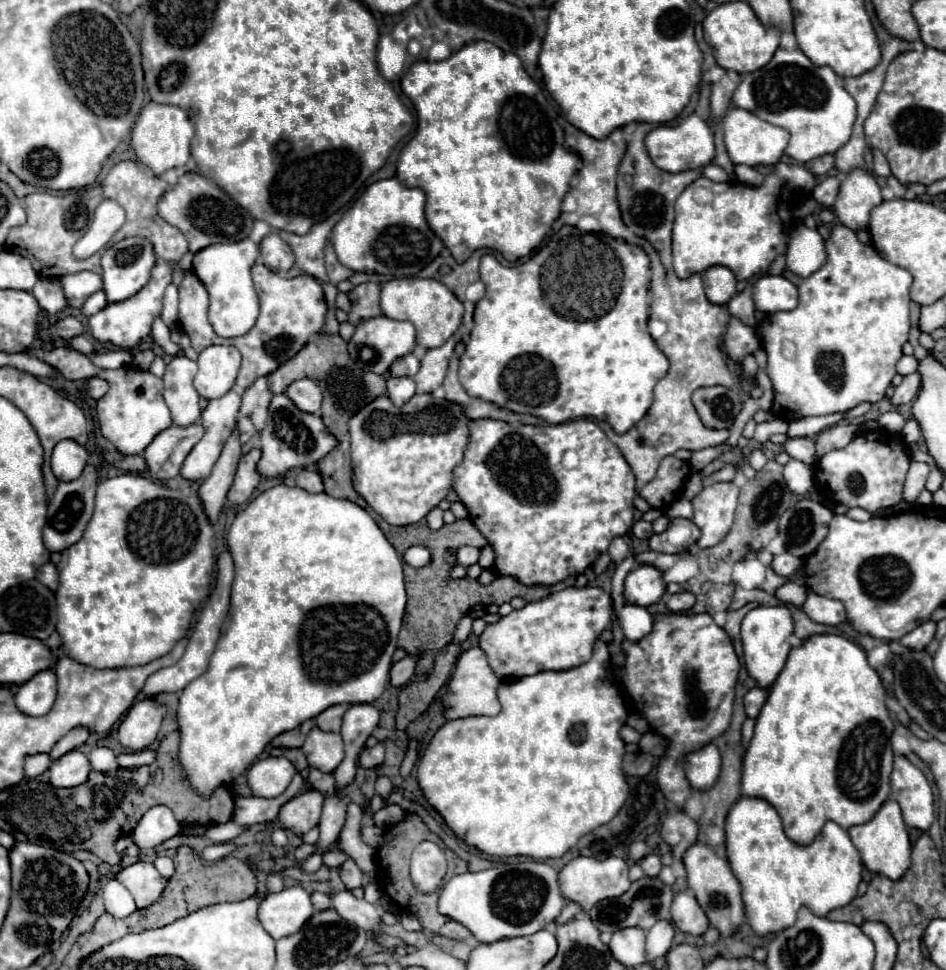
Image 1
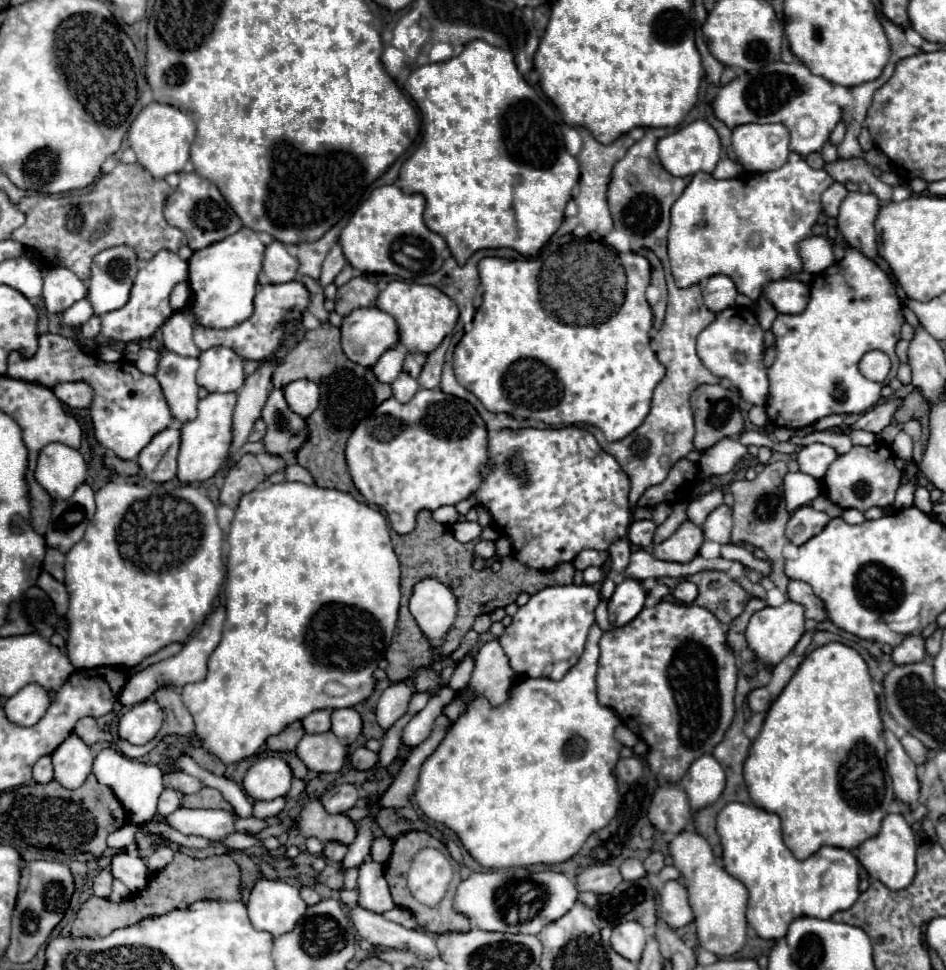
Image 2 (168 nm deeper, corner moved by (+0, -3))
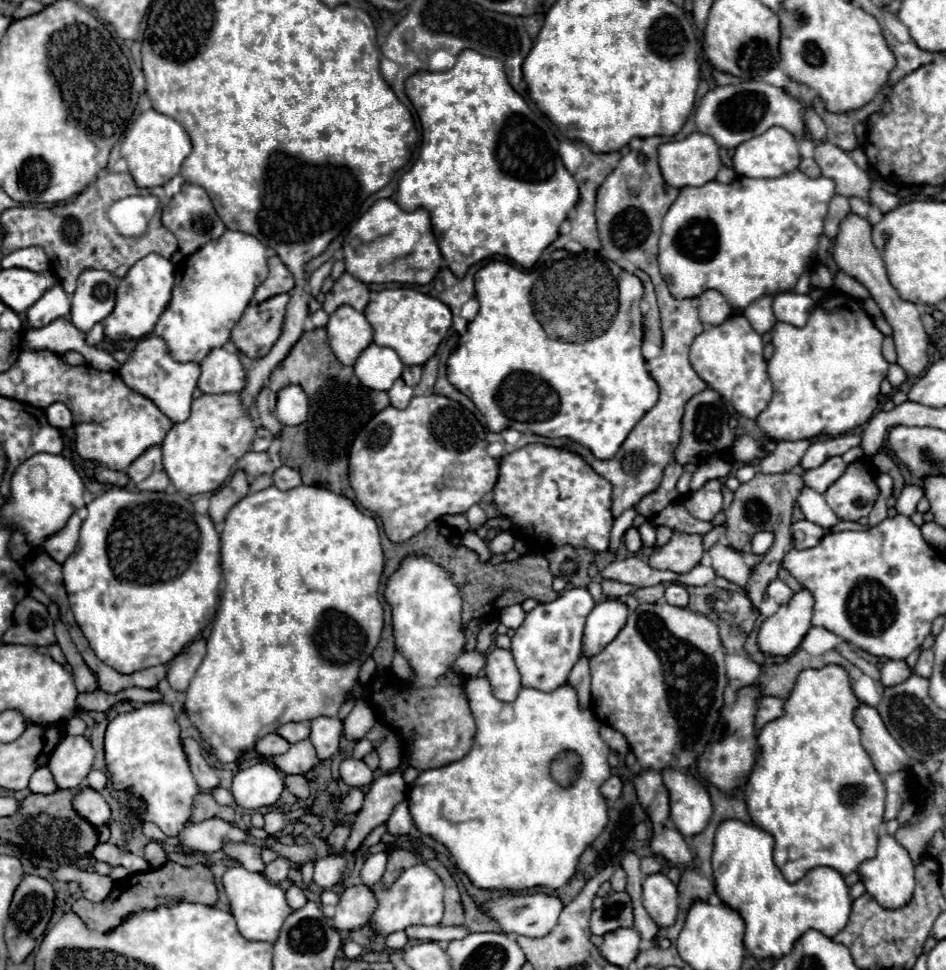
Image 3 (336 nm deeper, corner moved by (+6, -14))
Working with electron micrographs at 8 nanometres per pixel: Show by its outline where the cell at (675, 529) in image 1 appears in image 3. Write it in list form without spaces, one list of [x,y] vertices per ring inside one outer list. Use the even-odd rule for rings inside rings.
[[[680,532],[680,535],[672,535],[672,539],[662,549],[654,549],[654,553],[650,555],[650,567],[688,573],[694,565],[700,563],[702,555],[702,537]]]

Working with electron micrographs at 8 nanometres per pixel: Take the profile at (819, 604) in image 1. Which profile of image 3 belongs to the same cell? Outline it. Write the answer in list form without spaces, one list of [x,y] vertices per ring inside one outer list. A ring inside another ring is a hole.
[[[774,579],[774,581],[768,585],[766,595],[768,595],[768,597],[772,597],[778,605],[784,605],[784,603],[790,603],[790,599],[792,599],[794,591],[792,591],[784,581]]]

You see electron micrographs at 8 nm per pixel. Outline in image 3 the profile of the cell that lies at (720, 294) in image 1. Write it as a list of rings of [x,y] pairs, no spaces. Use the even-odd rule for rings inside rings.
[[[708,289],[698,297],[698,311],[704,325],[720,325],[732,315],[732,307],[716,289]]]

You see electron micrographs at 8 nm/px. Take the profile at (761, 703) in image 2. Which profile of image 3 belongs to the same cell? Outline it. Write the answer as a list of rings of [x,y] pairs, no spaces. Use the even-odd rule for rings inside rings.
[[[762,697],[756,705],[756,731],[760,731],[768,721],[774,721],[782,715],[782,699]]]

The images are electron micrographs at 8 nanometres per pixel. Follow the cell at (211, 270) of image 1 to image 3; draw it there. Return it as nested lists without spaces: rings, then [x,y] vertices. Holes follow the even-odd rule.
[[[228,229],[220,239],[206,243],[178,263],[172,299],[158,319],[154,335],[168,343],[176,361],[200,363],[210,349],[228,341],[232,327],[240,321],[266,275],[266,247],[254,235]]]

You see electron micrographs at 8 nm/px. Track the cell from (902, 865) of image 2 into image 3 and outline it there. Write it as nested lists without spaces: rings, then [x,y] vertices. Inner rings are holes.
[[[882,835],[878,839],[878,853],[874,859],[864,861],[858,867],[860,881],[864,883],[866,891],[884,907],[884,909],[898,909],[904,907],[914,891],[914,863],[910,859],[910,853],[896,841],[894,835]]]

